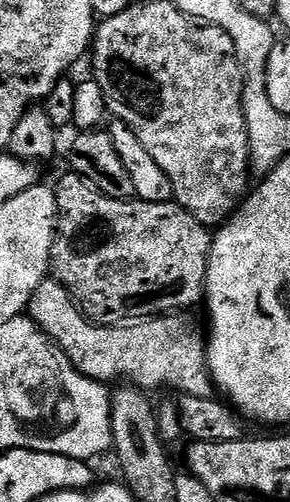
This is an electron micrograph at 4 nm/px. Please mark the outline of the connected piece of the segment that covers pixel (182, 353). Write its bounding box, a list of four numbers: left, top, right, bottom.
[26,277,214,397]

